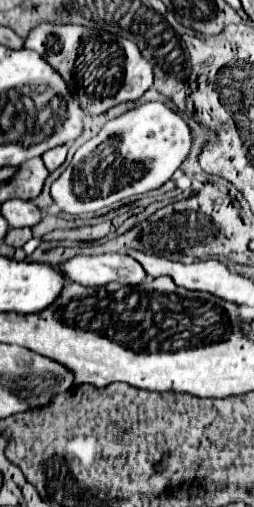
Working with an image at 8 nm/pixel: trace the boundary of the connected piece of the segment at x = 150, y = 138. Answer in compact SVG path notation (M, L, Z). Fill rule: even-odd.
M145 102L109 120L95 138L87 140L75 152L67 170L53 182L51 196L67 214L97 212L125 198L161 188L187 160L191 146L191 128L181 114L163 102Z

